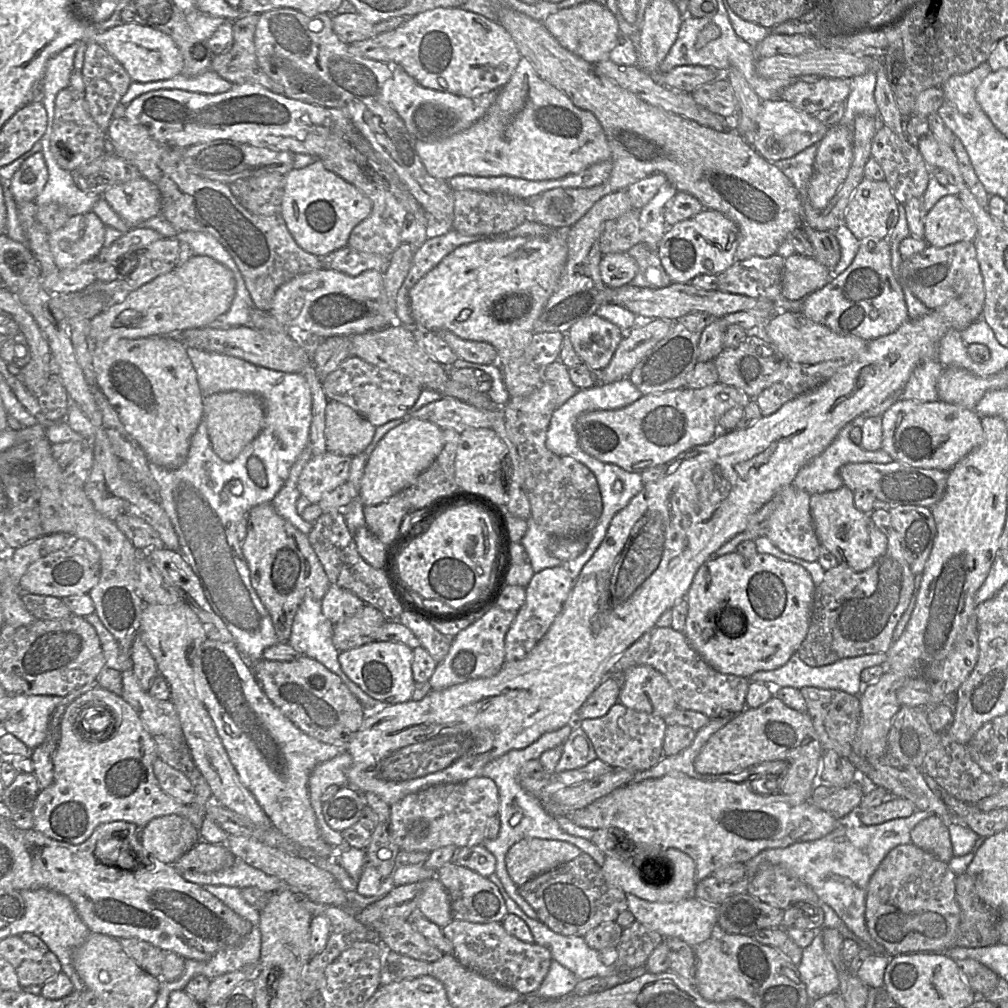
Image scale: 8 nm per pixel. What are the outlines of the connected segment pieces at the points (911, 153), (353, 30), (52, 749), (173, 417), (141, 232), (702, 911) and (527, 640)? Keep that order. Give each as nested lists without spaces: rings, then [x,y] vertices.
[[[886,126],[877,129],[871,144],[871,157],[881,166],[885,181],[899,204],[912,198],[921,198],[927,188],[931,171],[921,153],[906,138],[901,138]]]
[[[358,13],[333,14],[333,30],[346,44],[363,41],[376,35],[390,32],[405,22],[402,16],[393,17],[381,22],[372,23]]]
[[[87,685],[76,689],[63,697],[63,701],[52,713],[49,723],[49,734],[46,740],[33,750],[31,755],[33,774],[37,778],[41,790],[47,788],[53,781],[53,758],[59,744],[59,721],[61,720],[66,707],[75,698],[93,687],[94,685]]]
[[[174,335],[138,339],[109,338],[96,344],[93,353],[96,385],[118,413],[126,430],[140,445],[148,460],[166,469],[177,469],[186,461],[191,438],[203,419],[203,394],[185,345]]]
[[[146,227],[131,228],[98,255],[96,278],[100,282],[112,282],[127,278],[137,266],[140,250],[162,239],[157,231]]]
[[[626,894],[628,910],[635,920],[647,928],[658,932],[664,938],[678,938],[691,946],[698,946],[719,931],[717,926],[717,907],[703,903],[696,898],[678,902],[649,902],[632,894]]]
[[[565,565],[546,568],[533,574],[525,587],[525,601],[515,612],[504,639],[505,661],[523,659],[547,632],[550,625],[561,611],[574,580]]]

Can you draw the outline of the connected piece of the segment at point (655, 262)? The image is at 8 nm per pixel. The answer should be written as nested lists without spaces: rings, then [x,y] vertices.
[[[640,243],[633,246],[626,253],[633,257],[639,266],[639,271],[629,283],[630,285],[658,289],[667,287],[672,283],[656,250]]]

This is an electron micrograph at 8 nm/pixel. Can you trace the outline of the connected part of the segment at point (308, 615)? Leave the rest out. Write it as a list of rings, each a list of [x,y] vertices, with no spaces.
[[[305,597],[294,616],[288,643],[300,655],[315,659],[328,670],[336,674],[363,705],[366,713],[376,713],[386,705],[383,705],[381,702],[378,702],[366,694],[343,672],[338,662],[339,651],[334,647],[332,642],[332,634],[333,624],[322,613],[321,601],[315,600],[312,597]]]

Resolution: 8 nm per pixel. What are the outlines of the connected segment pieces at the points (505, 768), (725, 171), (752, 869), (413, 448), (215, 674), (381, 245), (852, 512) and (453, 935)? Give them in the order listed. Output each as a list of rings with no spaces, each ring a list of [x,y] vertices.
[[[568,724],[558,730],[547,732],[535,742],[523,749],[511,750],[504,755],[487,763],[481,776],[488,777],[495,782],[499,792],[500,830],[495,839],[485,838],[480,845],[484,846],[496,859],[495,874],[500,879],[504,889],[520,909],[531,919],[537,919],[537,913],[523,899],[518,892],[518,886],[510,878],[506,869],[505,857],[509,848],[524,838],[540,838],[568,842],[583,853],[588,854],[601,867],[605,861],[605,855],[590,841],[582,837],[570,835],[563,831],[556,818],[549,815],[542,807],[539,799],[527,793],[518,782],[518,774],[522,765],[532,759],[539,759],[541,754],[549,749],[563,746],[572,730],[572,724]]]
[[[502,8],[497,21],[510,33],[522,57],[527,58],[538,75],[563,92],[573,104],[591,112],[601,124],[611,150],[612,171],[604,183],[590,188],[555,188],[530,201],[530,217],[554,230],[568,230],[576,224],[604,196],[626,188],[653,174],[664,175],[678,191],[695,196],[705,208],[716,210],[731,219],[738,227],[736,259],[752,256],[770,257],[797,228],[805,231],[814,248],[813,258],[832,271],[839,262],[841,251],[833,231],[820,231],[805,226],[802,216],[803,200],[790,179],[771,161],[763,158],[736,131],[717,131],[684,116],[668,112],[647,103],[623,89],[599,72],[595,64],[585,61],[564,48],[547,30],[543,22],[534,20],[512,8]]]
[[[916,810],[906,818],[896,818],[877,825],[862,825],[854,821],[841,821],[840,825],[824,837],[792,844],[785,848],[774,848],[761,851],[745,863],[745,876],[732,884],[732,894],[747,894],[747,887],[761,865],[775,865],[783,868],[788,875],[798,879],[813,889],[818,899],[831,907],[846,926],[872,951],[872,954],[887,955],[885,948],[870,935],[865,920],[866,893],[868,882],[874,871],[893,848],[911,843],[911,831],[922,820],[932,815],[929,811]]]
[[[411,418],[398,425],[368,457],[357,498],[364,506],[375,506],[407,488],[433,463],[443,446],[443,431],[431,422]]]
[[[207,638],[192,654],[191,657],[191,665],[194,672],[194,679],[198,689],[198,693],[200,699],[202,700],[204,706],[208,710],[217,733],[222,740],[222,743],[227,751],[229,759],[234,766],[240,781],[243,785],[253,794],[256,798],[257,802],[263,809],[264,813],[270,819],[272,825],[276,827],[279,831],[281,831],[284,835],[291,838],[292,840],[296,841],[302,847],[309,849],[313,852],[313,859],[335,859],[336,854],[340,848],[335,848],[322,838],[318,825],[314,810],[311,806],[310,802],[310,795],[309,795],[309,777],[313,769],[320,763],[330,760],[342,752],[347,751],[347,743],[346,745],[333,745],[321,742],[303,731],[301,731],[298,727],[296,727],[266,696],[264,691],[262,690],[261,686],[257,682],[251,668],[251,664],[242,656],[239,652],[238,648],[236,647],[235,643],[228,642],[220,642],[216,640],[212,640]]]
[[[345,142],[337,152],[318,158],[324,166],[361,190],[373,204],[371,214],[361,221],[351,232],[348,245],[353,249],[384,256],[391,256],[401,245],[401,232],[409,212],[377,175],[367,157],[350,142]]]
[[[843,486],[835,491],[810,495],[810,511],[820,544],[835,556],[840,565],[862,572],[885,553],[887,539],[870,518],[870,513],[855,507],[853,493]]]
[[[452,919],[442,928],[444,936],[453,945],[453,956],[466,968],[494,982],[530,996],[546,977],[552,956],[550,951],[536,943],[525,943],[508,934],[501,922],[472,923]]]

